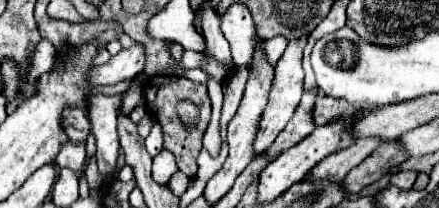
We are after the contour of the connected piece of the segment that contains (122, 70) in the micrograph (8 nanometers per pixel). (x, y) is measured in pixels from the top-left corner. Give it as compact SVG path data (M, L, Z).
M136 44L132 48L122 48L116 56L112 56L106 64L96 66L88 74L88 84L102 86L102 84L116 84L126 78L136 78L144 68L144 46Z

